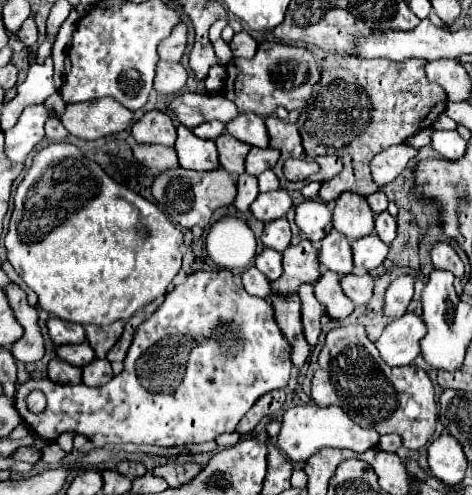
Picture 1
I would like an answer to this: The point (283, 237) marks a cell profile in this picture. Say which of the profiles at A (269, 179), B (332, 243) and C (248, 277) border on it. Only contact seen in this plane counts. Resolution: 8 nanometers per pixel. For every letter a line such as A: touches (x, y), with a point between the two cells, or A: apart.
A: apart
B: apart
C: apart

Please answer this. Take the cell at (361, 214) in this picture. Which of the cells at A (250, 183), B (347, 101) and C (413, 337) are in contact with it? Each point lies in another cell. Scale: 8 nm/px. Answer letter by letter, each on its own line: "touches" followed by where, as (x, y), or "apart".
A: apart
B: touches (349, 191)
C: apart

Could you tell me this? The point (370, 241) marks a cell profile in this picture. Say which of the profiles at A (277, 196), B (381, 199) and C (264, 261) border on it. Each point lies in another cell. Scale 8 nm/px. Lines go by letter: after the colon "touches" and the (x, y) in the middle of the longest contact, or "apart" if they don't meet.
A: apart
B: apart
C: apart

